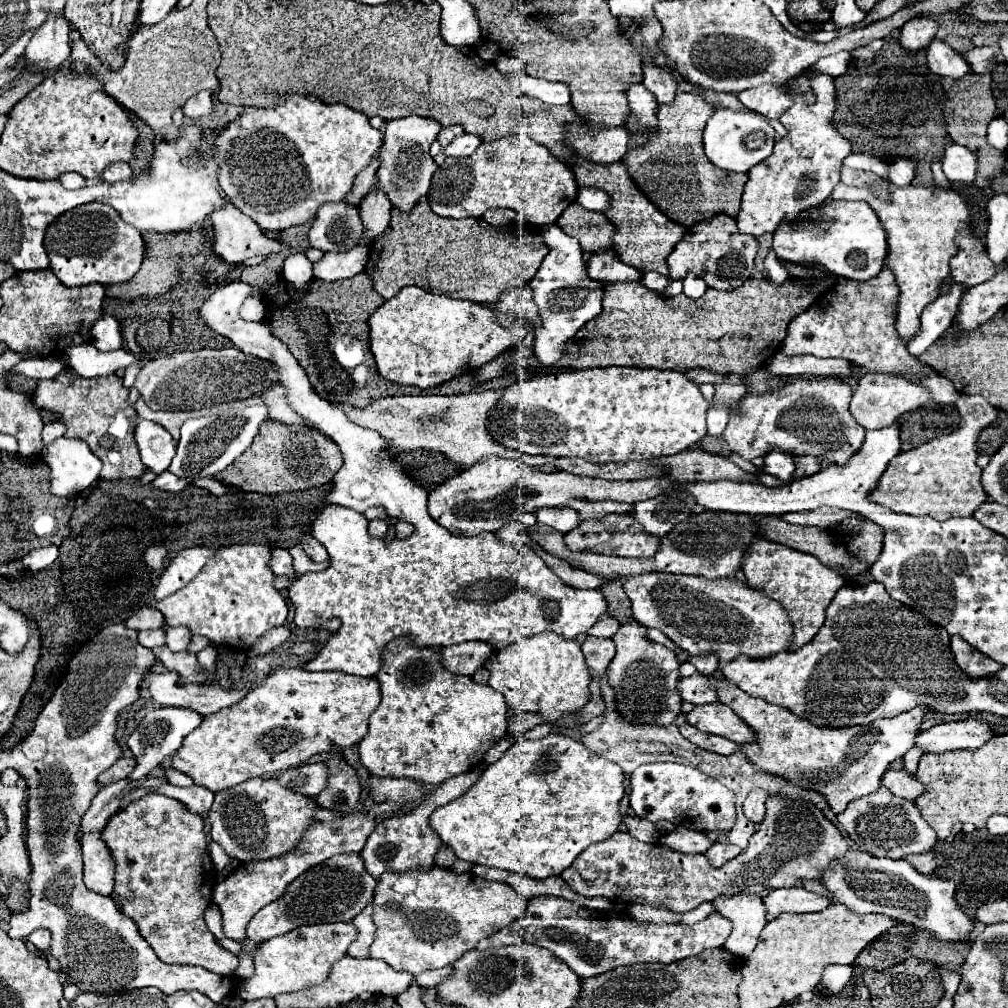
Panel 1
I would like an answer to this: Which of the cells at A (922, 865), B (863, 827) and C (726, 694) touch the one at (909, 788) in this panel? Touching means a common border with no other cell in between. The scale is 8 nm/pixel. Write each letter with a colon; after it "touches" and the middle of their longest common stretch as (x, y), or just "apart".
A: apart
B: touches (894, 794)
C: touches (882, 775)

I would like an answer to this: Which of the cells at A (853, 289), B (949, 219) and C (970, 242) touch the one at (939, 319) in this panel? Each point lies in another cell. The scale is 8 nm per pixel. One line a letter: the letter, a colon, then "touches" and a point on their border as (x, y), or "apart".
A: touches (910, 352)
B: touches (920, 317)
C: touches (958, 284)

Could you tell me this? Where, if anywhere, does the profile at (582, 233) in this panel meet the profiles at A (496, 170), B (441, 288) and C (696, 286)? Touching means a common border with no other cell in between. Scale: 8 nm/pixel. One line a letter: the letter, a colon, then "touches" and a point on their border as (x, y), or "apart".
A: touches (563, 210)
B: apart
C: apart

